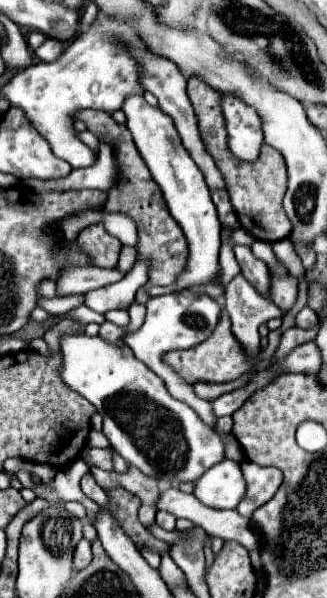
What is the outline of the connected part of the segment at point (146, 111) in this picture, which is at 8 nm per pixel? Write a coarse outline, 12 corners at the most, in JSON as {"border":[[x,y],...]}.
{"border":[[142,95],[126,125],[188,239],[188,265],[151,297],[212,283],[220,231],[208,185],[180,135]]}

